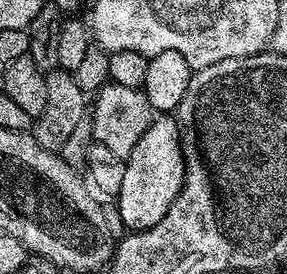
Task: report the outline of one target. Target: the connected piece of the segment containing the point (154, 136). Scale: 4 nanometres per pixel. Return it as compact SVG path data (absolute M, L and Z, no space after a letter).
M172 116L153 117L150 128L142 132L142 140L134 144L134 152L126 160L126 176L122 176L122 188L115 195L120 210L120 226L129 231L148 230L174 204L184 183L184 153L180 147L180 127Z

